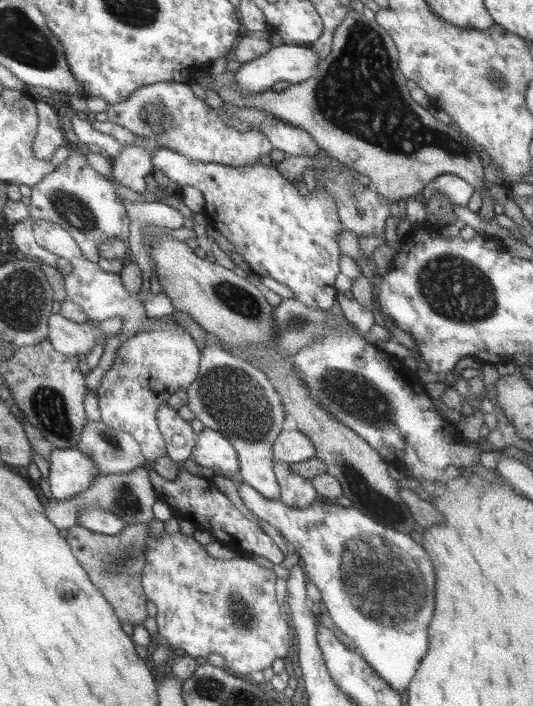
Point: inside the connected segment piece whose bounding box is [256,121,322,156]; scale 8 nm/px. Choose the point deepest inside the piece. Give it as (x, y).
(289, 139)

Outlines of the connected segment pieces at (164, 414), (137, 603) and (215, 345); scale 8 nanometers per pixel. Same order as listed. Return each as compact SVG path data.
M167 404L157 410L158 432L164 435L167 455L176 463L185 462L194 450L197 434L190 423Z
M150 522L132 523L126 526L120 534L108 536L98 534L77 524L67 529L69 544L76 559L88 572L89 580L96 584L106 601L116 610L116 617L122 622L134 625L143 624L148 618L146 610L148 596L145 594L141 578L144 576L146 541L150 535Z
M208 337L204 349L200 352L200 366L196 380L187 388L188 405L206 427L221 431L237 449L240 456L242 482L249 484L254 490L261 491L266 498L278 500L281 498L281 485L278 482L274 469L273 445L282 432L285 407L281 395L278 394L273 381L264 371L238 358L228 348L222 346L220 341Z

